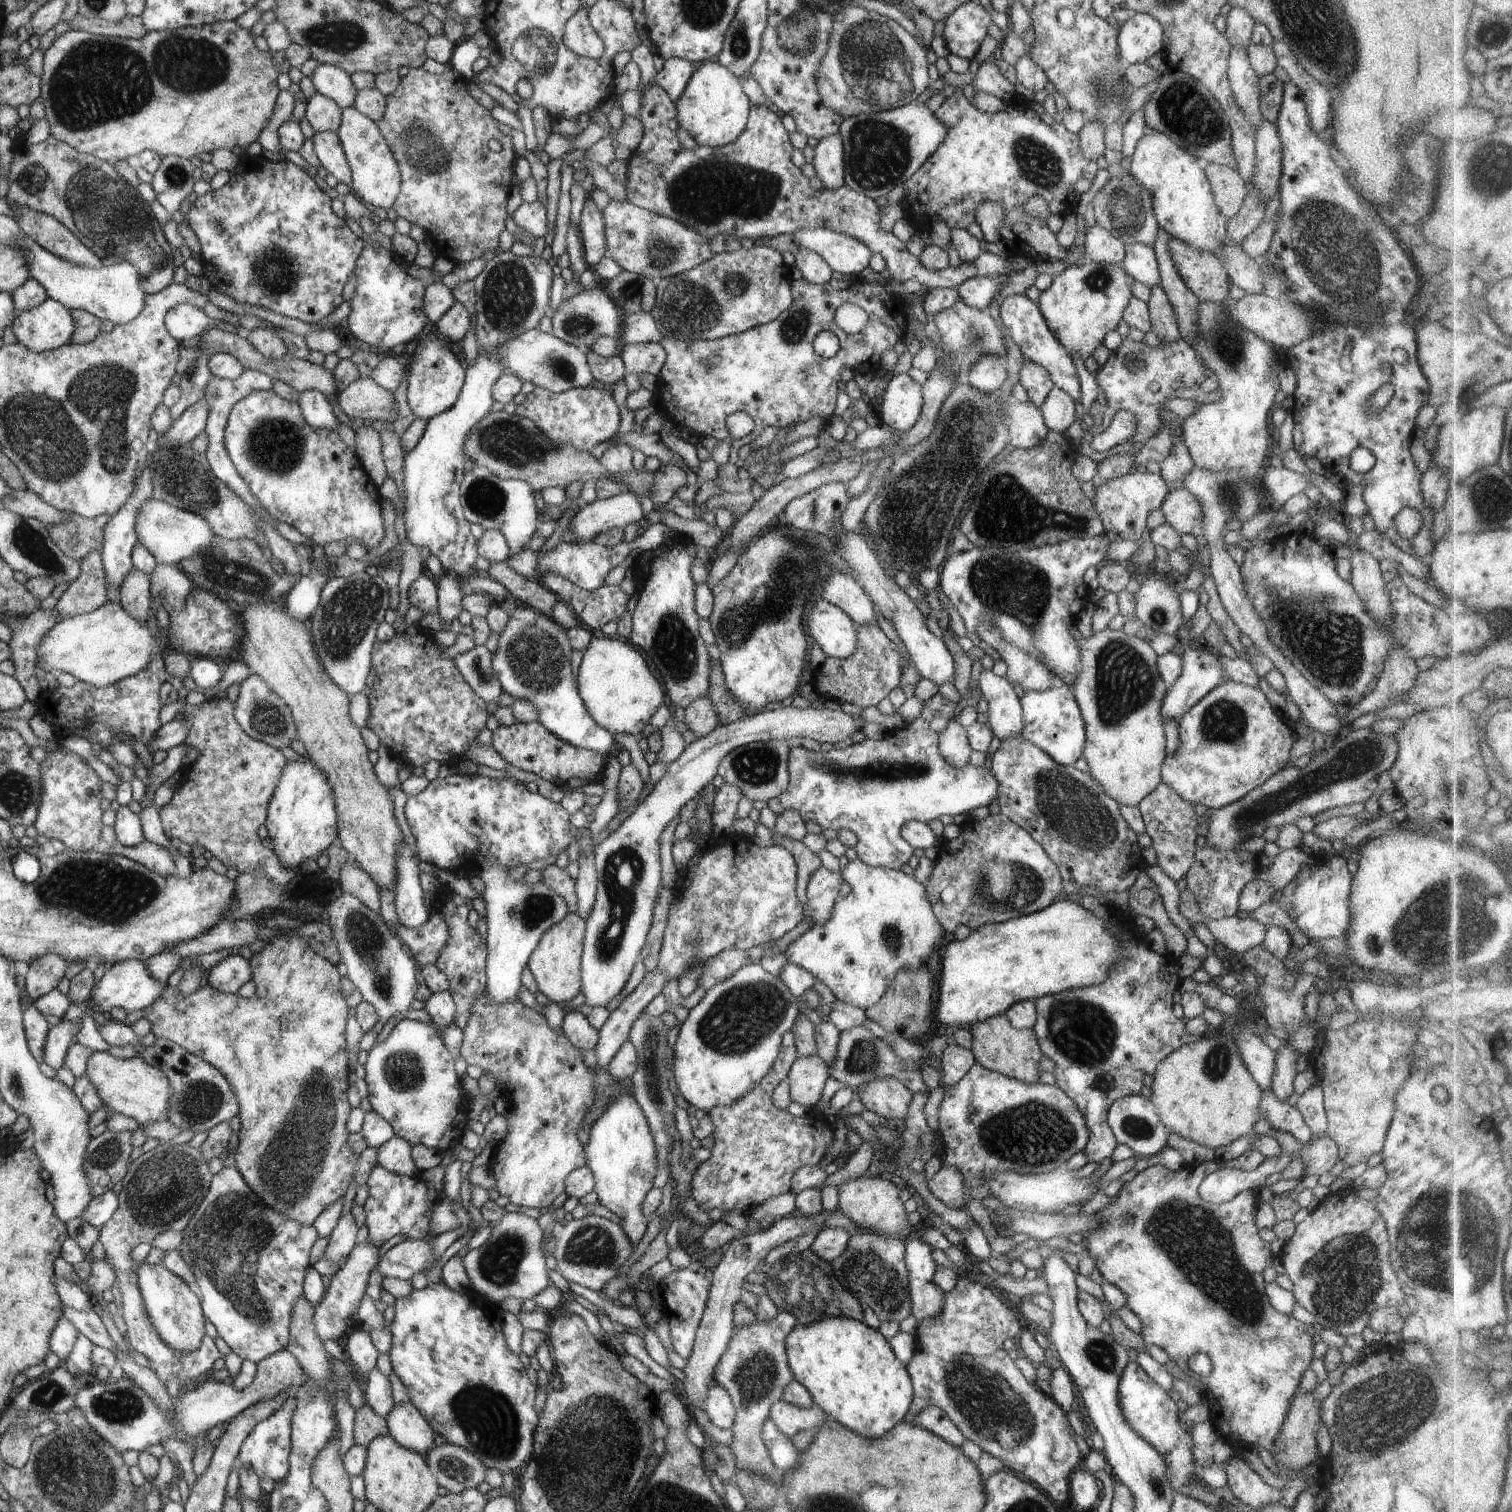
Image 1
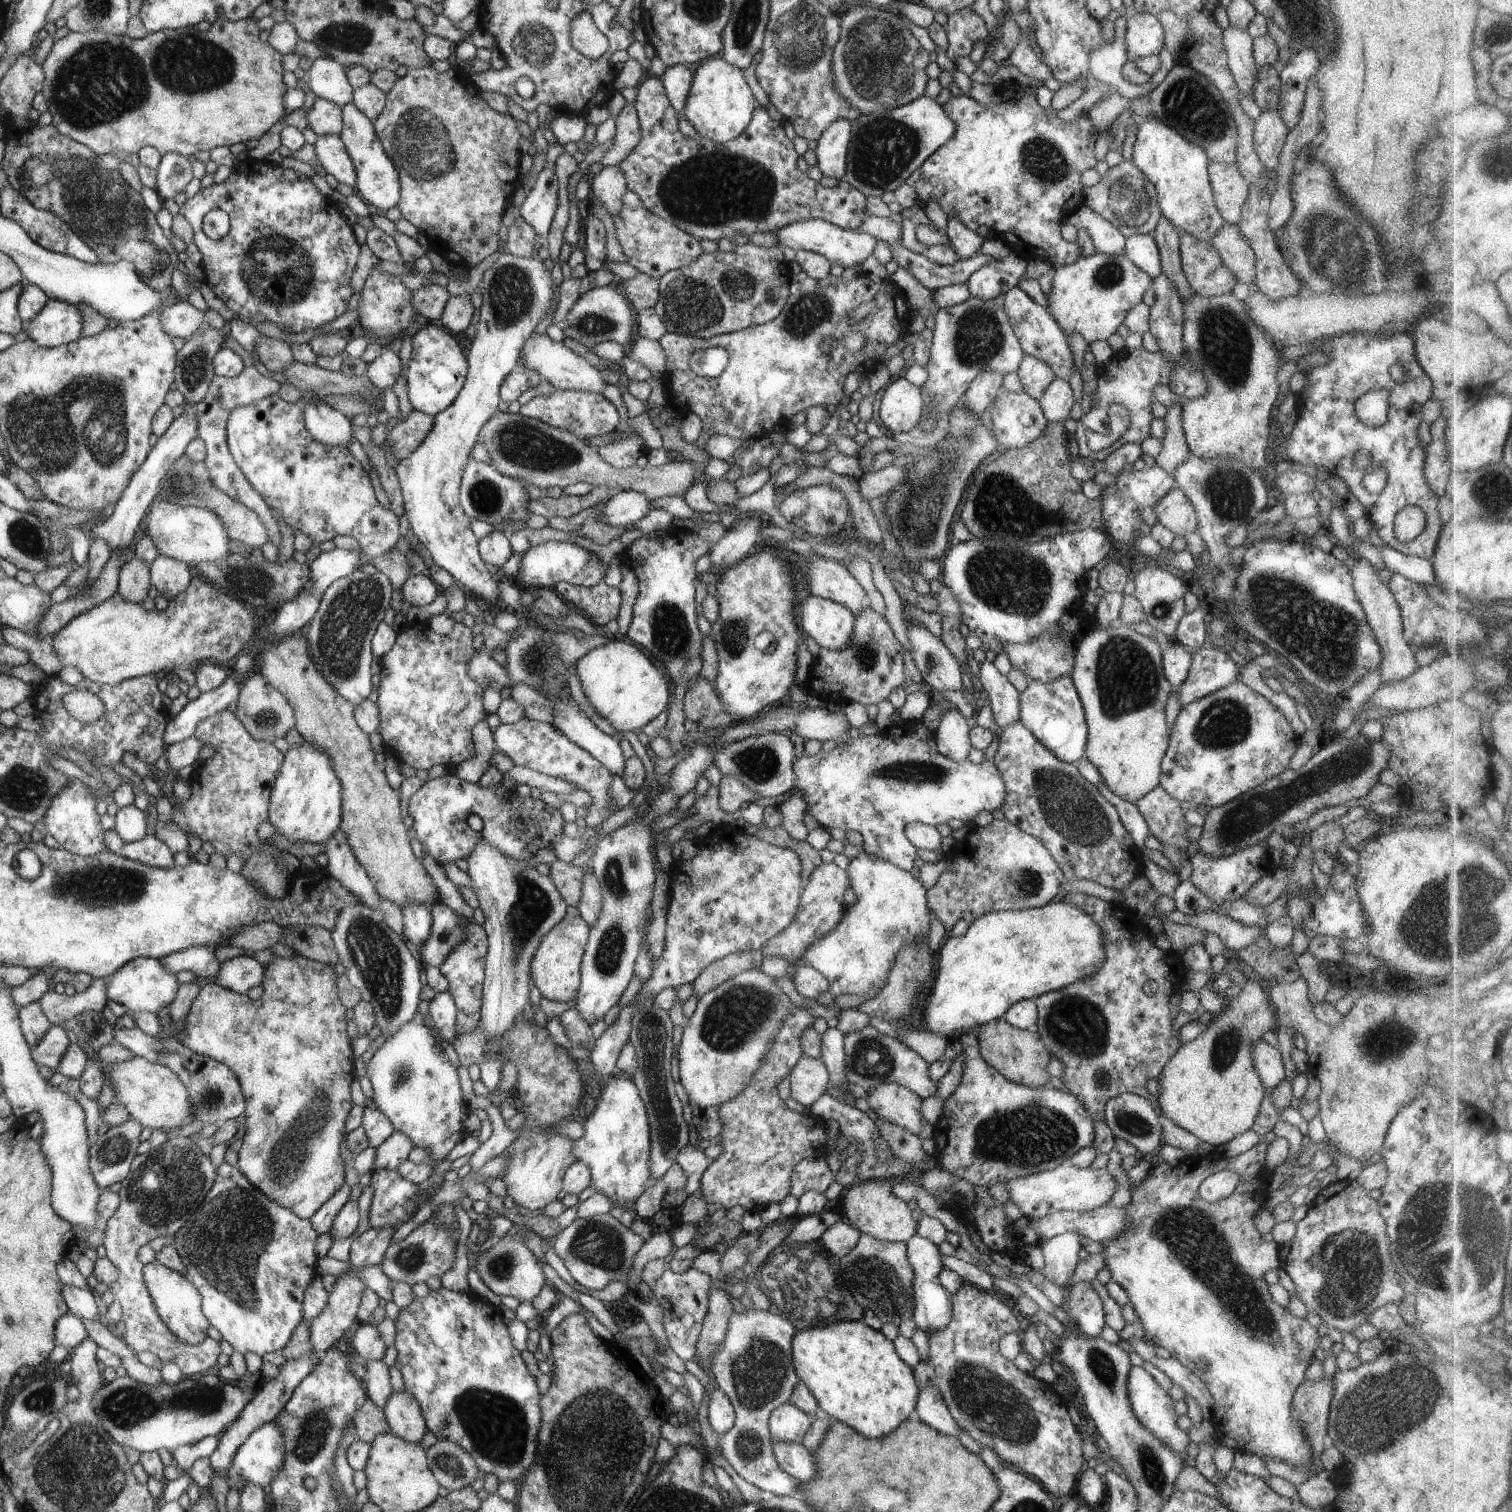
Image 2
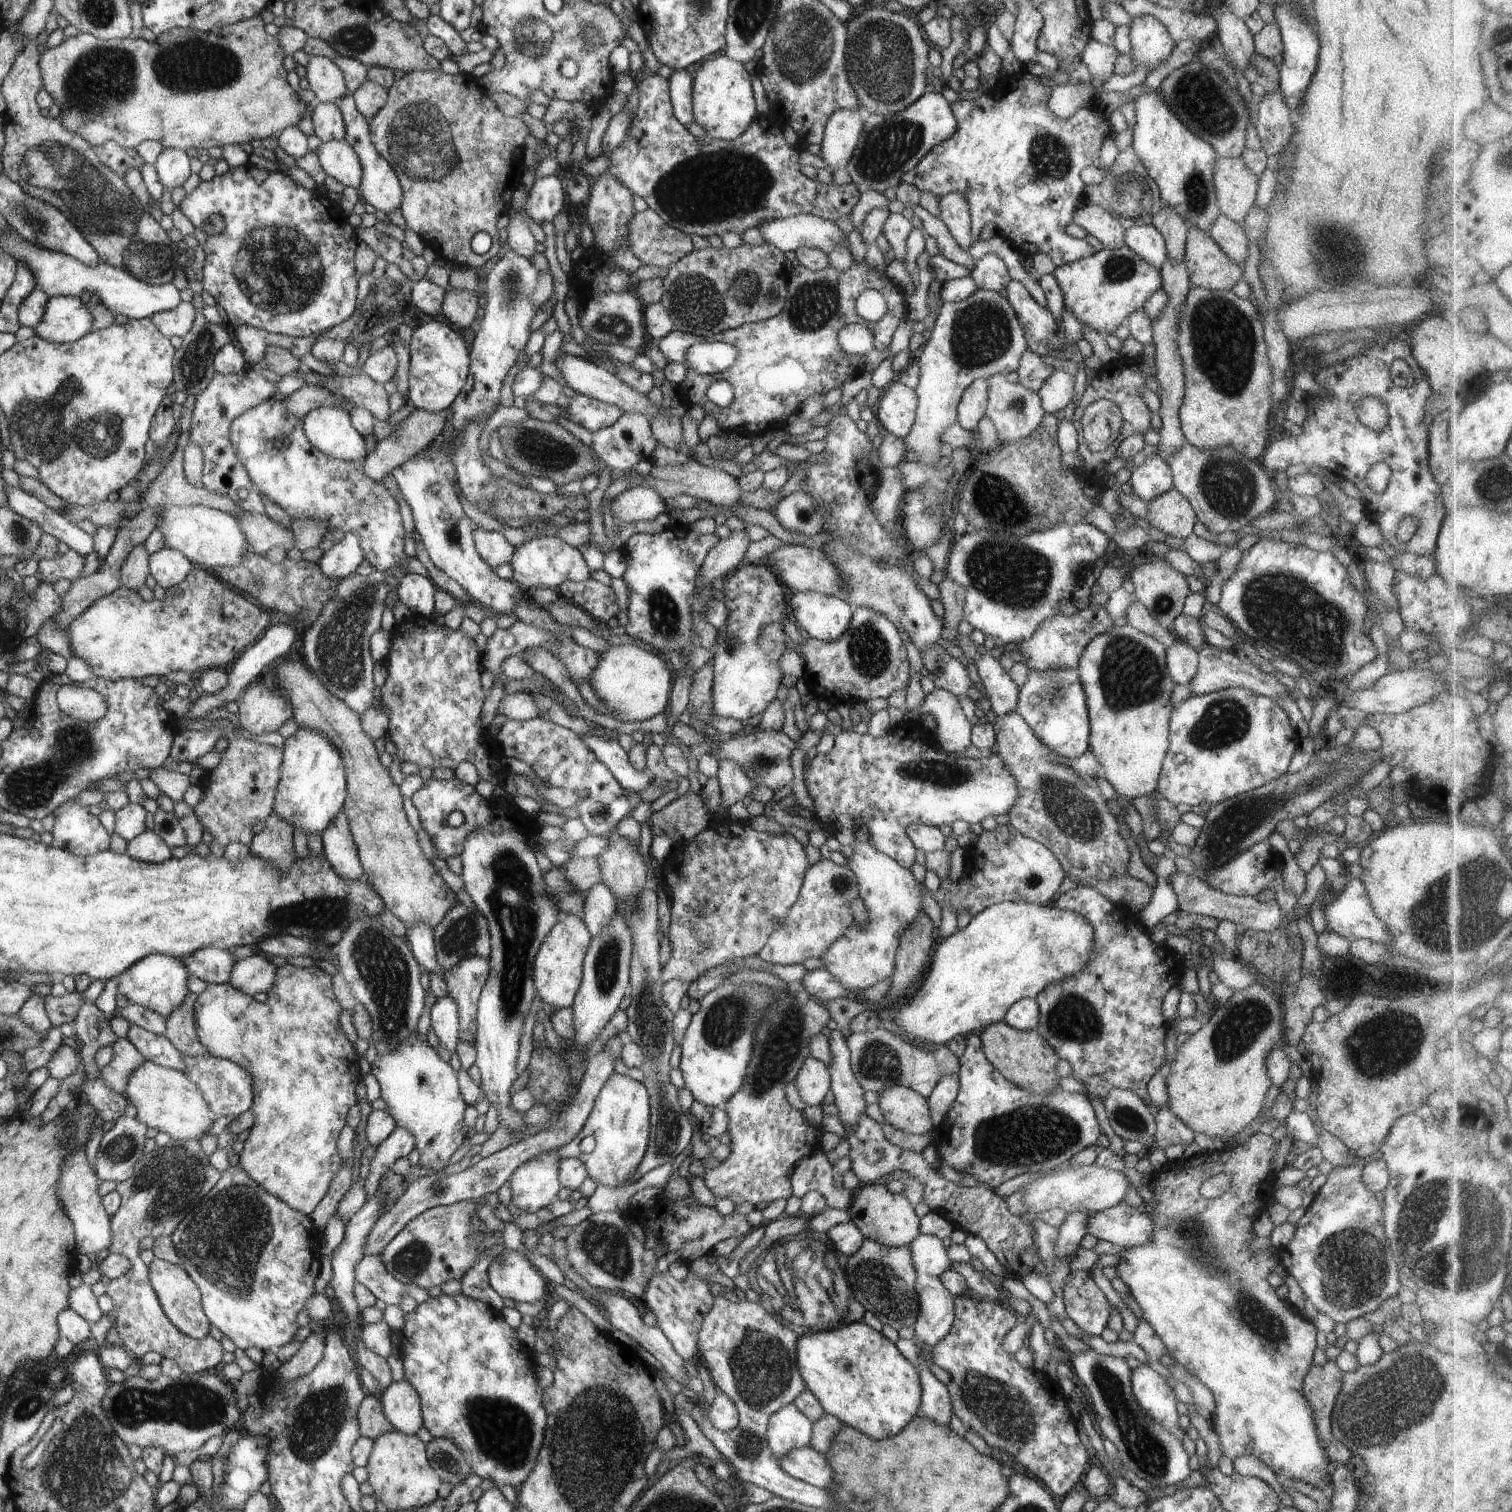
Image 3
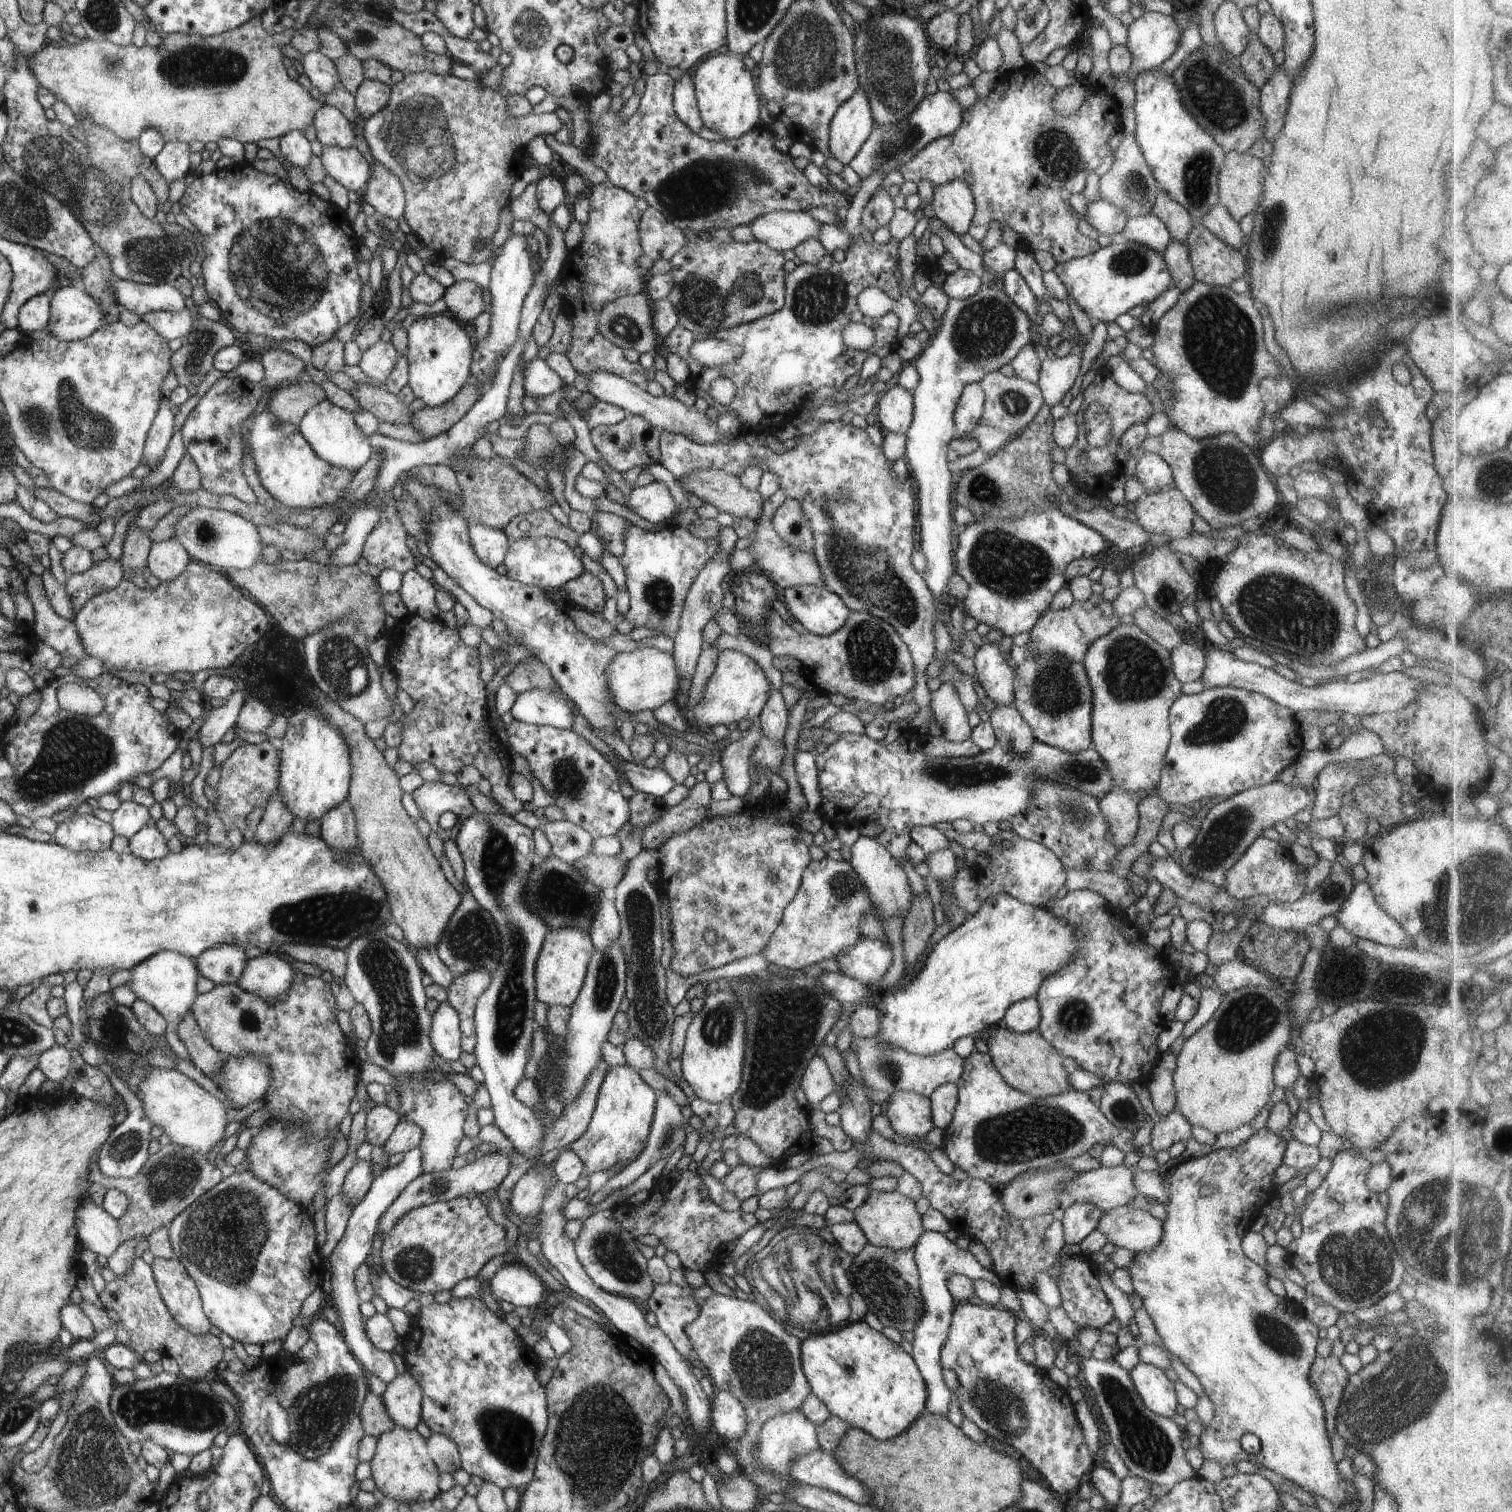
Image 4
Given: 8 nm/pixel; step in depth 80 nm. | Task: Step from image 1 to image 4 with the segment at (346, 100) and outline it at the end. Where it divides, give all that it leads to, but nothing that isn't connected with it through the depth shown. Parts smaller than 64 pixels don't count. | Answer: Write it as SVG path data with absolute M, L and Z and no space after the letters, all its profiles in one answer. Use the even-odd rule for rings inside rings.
M320 52L304 53L301 63L304 67L303 73L308 76L312 86L318 88L321 96L326 96L333 87L341 84L334 61L326 58Z

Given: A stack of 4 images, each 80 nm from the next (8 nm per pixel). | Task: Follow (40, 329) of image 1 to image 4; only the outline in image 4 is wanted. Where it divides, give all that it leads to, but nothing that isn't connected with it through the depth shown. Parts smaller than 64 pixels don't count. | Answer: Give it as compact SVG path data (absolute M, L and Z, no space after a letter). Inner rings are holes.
M79 286L59 288L52 296L46 332L61 341L77 341L106 324L101 305Z

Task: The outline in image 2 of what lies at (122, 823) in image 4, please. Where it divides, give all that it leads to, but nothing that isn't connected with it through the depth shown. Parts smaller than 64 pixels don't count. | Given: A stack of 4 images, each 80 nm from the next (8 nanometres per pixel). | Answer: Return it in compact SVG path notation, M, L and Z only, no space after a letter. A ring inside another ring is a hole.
M133 804L119 808L115 815L116 834L124 843L133 843L148 835L147 820L144 811Z

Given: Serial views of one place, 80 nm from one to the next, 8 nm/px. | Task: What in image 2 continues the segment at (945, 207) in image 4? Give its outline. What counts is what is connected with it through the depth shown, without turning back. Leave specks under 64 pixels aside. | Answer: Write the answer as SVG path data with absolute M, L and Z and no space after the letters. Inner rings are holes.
M948 217L946 235L961 259L969 259L981 252L986 238L970 230L958 217Z

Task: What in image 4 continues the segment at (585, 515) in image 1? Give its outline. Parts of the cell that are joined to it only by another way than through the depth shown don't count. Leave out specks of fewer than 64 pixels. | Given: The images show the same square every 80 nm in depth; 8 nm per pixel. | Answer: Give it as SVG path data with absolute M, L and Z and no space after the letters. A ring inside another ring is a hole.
M654 481L644 487L633 487L624 505L636 516L652 523L671 521L681 508L662 481Z

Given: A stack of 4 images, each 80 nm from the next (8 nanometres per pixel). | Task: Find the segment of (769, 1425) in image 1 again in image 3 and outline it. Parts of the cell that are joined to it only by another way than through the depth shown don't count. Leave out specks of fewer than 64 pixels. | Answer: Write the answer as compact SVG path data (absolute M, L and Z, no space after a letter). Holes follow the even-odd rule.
M802 1447L781 1456L777 1463L786 1474L796 1480L807 1482L818 1488L827 1489L833 1486L833 1472L825 1454L812 1447Z

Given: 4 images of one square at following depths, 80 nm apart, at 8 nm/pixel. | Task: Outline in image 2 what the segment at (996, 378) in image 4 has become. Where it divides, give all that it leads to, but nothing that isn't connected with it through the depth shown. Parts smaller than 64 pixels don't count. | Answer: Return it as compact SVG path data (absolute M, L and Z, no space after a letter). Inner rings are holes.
M1005 387L1000 388L989 411L1001 449L1026 446L1036 440L1049 423L1039 401L1024 392L1015 394Z

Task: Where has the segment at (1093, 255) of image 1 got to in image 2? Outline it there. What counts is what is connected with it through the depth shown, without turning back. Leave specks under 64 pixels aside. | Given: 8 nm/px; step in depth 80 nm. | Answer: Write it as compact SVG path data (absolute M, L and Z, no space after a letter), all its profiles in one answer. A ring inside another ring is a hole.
M1084 205L1064 221L1073 224L1077 229L1086 230L1097 253L1105 255L1122 255L1125 252L1125 236L1110 221L1102 218L1097 212Z

